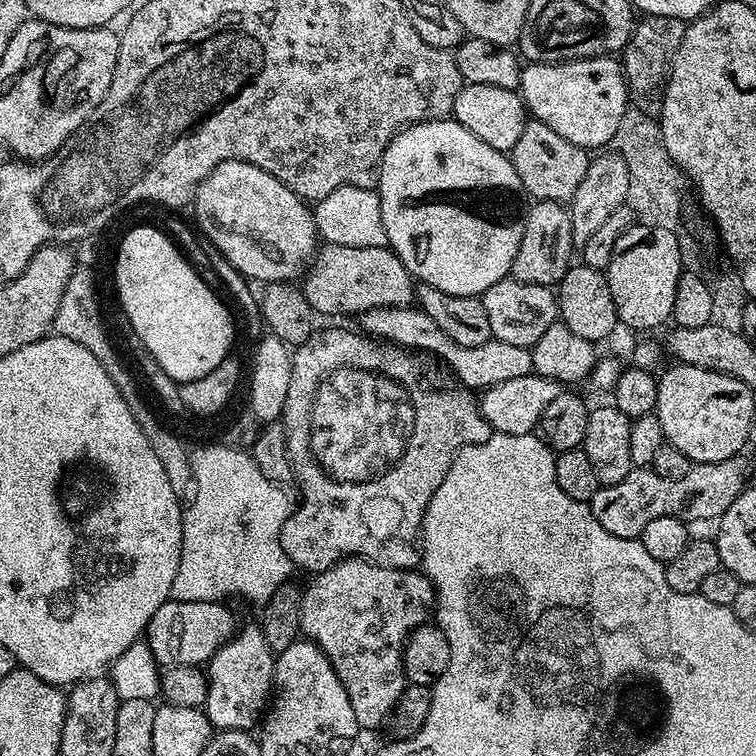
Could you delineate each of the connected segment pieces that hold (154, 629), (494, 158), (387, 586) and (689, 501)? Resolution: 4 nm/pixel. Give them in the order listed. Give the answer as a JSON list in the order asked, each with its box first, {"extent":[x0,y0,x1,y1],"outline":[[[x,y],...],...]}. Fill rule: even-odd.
[{"extent":[146,598,238,665],"outline":[[[169,598],[165,604],[158,606],[146,629],[146,643],[157,665],[207,665],[212,655],[238,631],[236,616],[226,605],[214,600],[190,602]]]},{"extent":[378,119,530,297],"outline":[[[456,119],[423,120],[421,124],[409,124],[407,128],[399,129],[384,151],[380,163],[378,191],[382,206],[382,226],[386,226],[387,247],[396,253],[396,257],[406,266],[409,274],[420,284],[429,284],[438,290],[446,290],[446,294],[483,297],[485,290],[494,286],[494,282],[505,279],[511,273],[512,264],[518,254],[518,246],[522,242],[524,217],[530,207],[529,197],[522,186],[522,178],[518,178],[518,170],[514,170],[511,159],[505,153],[494,150],[494,146],[486,146],[482,138],[474,138],[474,134],[470,134],[470,130],[466,130],[466,126],[459,124]]]},{"extent":[300,558,436,729],"outline":[[[345,558],[339,560],[334,566],[330,566],[324,572],[317,572],[311,577],[312,580],[303,589],[304,597],[302,598],[302,616],[300,618],[300,631],[312,643],[318,645],[326,654],[326,658],[330,660],[330,666],[334,666],[334,674],[338,674],[338,678],[342,682],[342,686],[346,686],[348,697],[350,698],[350,706],[354,706],[354,718],[358,718],[361,729],[380,728],[389,723],[390,717],[396,708],[399,699],[402,698],[404,687],[406,685],[406,677],[404,674],[404,646],[408,643],[409,634],[420,624],[429,623],[430,617],[433,615],[436,606],[436,587],[428,580],[420,570],[409,570],[406,568],[383,568],[377,564],[372,564],[369,560],[363,558]]]},{"extent":[590,455,748,540],"outline":[[[747,455],[731,456],[722,462],[710,462],[709,464],[693,463],[690,474],[686,478],[671,480],[670,478],[658,478],[658,474],[651,467],[633,468],[622,482],[617,484],[605,484],[594,494],[590,501],[592,513],[611,536],[635,540],[646,530],[646,522],[654,518],[666,518],[676,516],[685,522],[692,520],[719,521],[726,510],[730,510],[730,502],[742,494],[748,480]]]}]

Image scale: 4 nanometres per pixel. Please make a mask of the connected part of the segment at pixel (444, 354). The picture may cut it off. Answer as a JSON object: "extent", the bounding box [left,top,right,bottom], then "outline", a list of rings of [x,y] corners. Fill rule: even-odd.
{"extent":[358,306,533,390],"outline":[[[419,306],[402,308],[375,308],[362,312],[358,317],[359,331],[385,344],[416,352],[433,352],[440,360],[445,360],[456,371],[461,385],[469,390],[483,390],[498,382],[510,382],[510,378],[522,378],[533,375],[532,350],[522,346],[514,346],[510,342],[490,339],[482,342],[482,346],[458,346],[446,330],[441,330],[438,322],[430,318]]]}

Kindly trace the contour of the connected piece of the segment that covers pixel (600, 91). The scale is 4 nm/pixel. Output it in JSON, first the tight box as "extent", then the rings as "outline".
{"extent":[518,56,630,150],"outline":[[[612,56],[571,60],[565,64],[525,63],[520,70],[518,91],[524,107],[535,119],[562,134],[566,142],[574,142],[574,146],[589,150],[615,141],[626,120],[624,111],[630,105],[621,61]]]}

